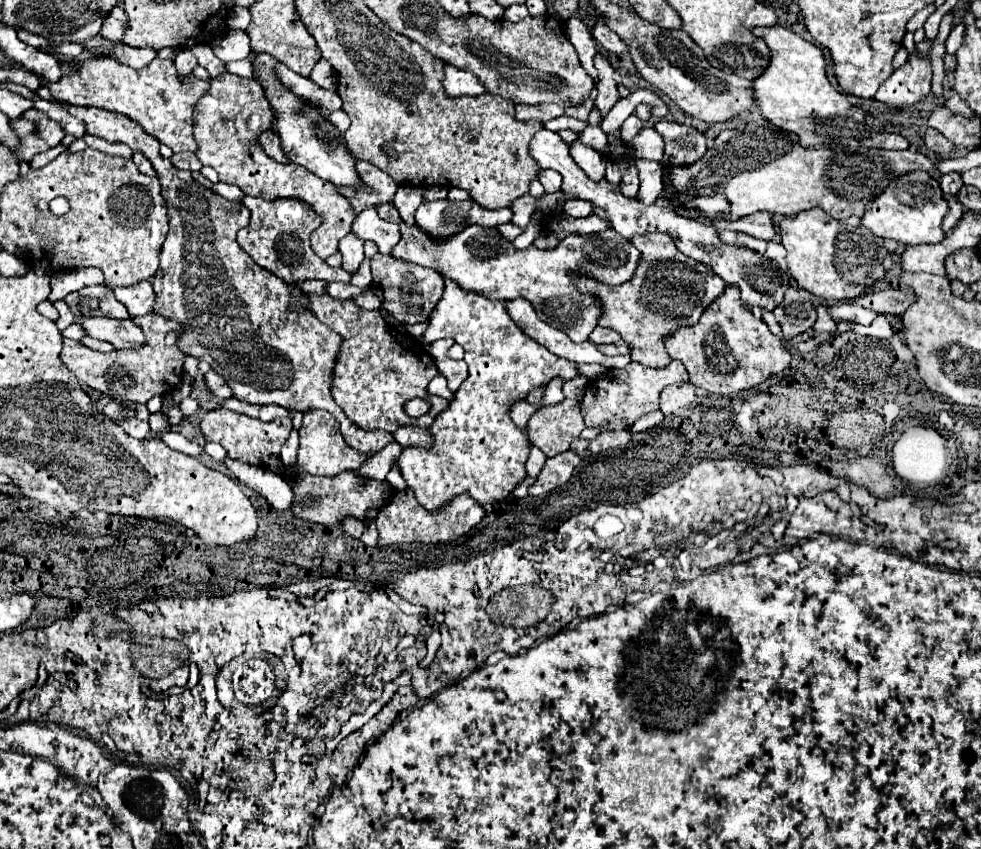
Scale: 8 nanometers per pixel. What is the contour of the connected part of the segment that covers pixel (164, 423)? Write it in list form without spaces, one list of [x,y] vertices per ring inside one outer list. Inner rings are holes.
[[[152,414],[150,416],[150,420],[148,420],[148,424],[150,424],[150,430],[154,432],[154,434],[158,434],[158,432],[164,432],[164,430],[168,430],[170,428],[170,424],[168,424],[168,420],[166,420],[166,416],[164,414]]]

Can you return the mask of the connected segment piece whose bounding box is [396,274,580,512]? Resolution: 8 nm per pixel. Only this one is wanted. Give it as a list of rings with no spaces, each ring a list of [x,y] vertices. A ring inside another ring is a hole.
[[[444,276],[444,294],[438,300],[438,304],[432,310],[432,316],[428,320],[428,328],[422,334],[420,342],[430,344],[440,338],[452,338],[456,344],[460,344],[466,352],[464,362],[468,364],[468,378],[462,382],[460,390],[456,392],[456,398],[452,400],[450,408],[444,410],[434,424],[430,426],[432,432],[432,446],[430,448],[404,448],[400,454],[396,466],[400,468],[402,478],[406,480],[408,490],[414,492],[420,506],[424,506],[428,512],[438,512],[444,506],[452,502],[458,494],[470,494],[478,504],[500,504],[504,502],[514,488],[526,478],[526,460],[530,452],[530,440],[528,432],[518,428],[510,418],[510,408],[518,400],[526,400],[528,392],[540,386],[546,386],[552,378],[562,378],[564,382],[576,378],[578,364],[558,358],[550,354],[540,344],[534,344],[532,338],[528,338],[516,324],[510,320],[506,308],[502,302],[488,300],[486,296],[478,296],[474,292],[462,290],[454,280]]]

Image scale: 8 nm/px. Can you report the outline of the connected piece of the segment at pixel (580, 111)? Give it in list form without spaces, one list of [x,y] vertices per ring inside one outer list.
[[[588,97],[588,100],[584,100],[582,104],[576,104],[576,106],[568,106],[564,110],[566,116],[572,116],[576,120],[587,121],[590,110],[594,107],[594,100]]]

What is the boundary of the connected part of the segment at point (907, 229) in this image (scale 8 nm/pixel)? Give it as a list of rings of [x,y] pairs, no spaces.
[[[908,172],[894,178],[868,206],[862,214],[862,226],[874,236],[892,238],[906,246],[914,244],[934,244],[944,238],[942,218],[948,212],[948,202],[942,196],[938,182],[928,172]]]

